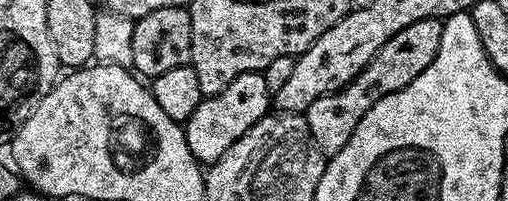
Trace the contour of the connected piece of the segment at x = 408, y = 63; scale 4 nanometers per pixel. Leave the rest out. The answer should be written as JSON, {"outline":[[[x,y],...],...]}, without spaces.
{"outline":[[[423,19],[414,21],[414,25],[406,25],[406,29],[394,33],[394,37],[378,49],[375,57],[348,84],[334,93],[318,97],[318,101],[308,107],[306,118],[310,133],[325,157],[337,155],[342,145],[350,141],[354,129],[358,129],[358,121],[366,117],[375,103],[390,93],[398,93],[398,89],[406,89],[406,85],[410,85],[410,81],[434,61],[438,45],[442,45],[443,28],[443,22],[438,19]]]}

